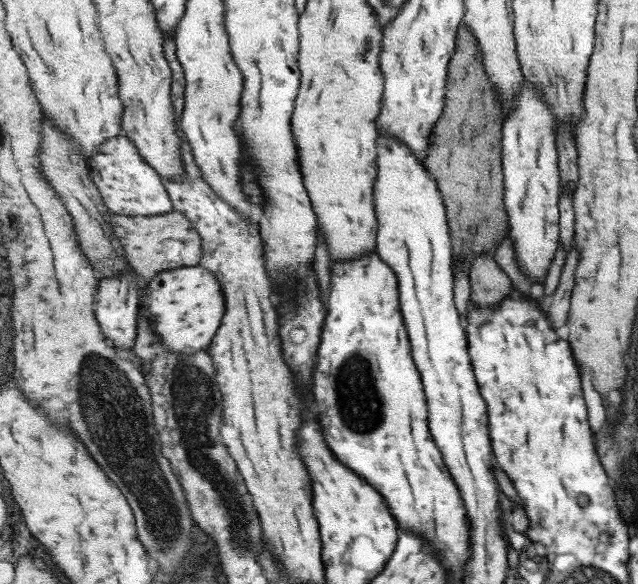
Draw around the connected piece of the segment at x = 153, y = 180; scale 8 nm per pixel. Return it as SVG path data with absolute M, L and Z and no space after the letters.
M121 134L100 146L96 156L89 161L94 184L103 201L115 215L157 216L175 211L160 174L149 165L129 137Z

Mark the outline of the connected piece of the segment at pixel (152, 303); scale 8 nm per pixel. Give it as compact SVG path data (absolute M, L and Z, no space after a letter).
M195 267L169 269L158 273L147 287L147 316L151 330L175 354L208 351L226 316L227 302L223 286L211 270Z

